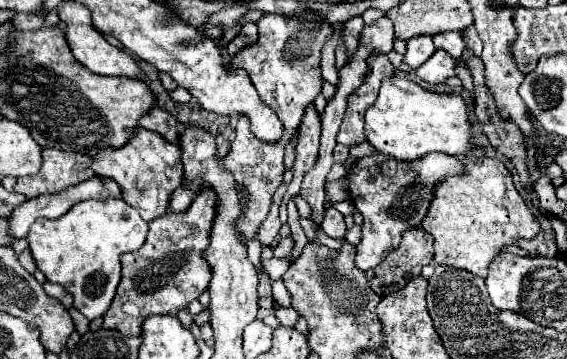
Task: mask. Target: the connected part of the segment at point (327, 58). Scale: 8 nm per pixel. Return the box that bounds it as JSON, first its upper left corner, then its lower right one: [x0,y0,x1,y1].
[321,29,339,83]

